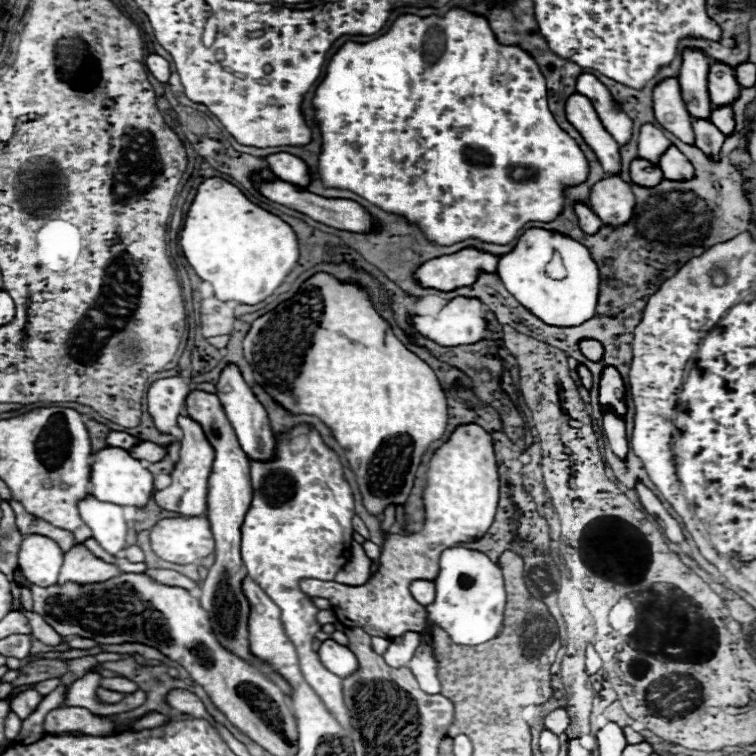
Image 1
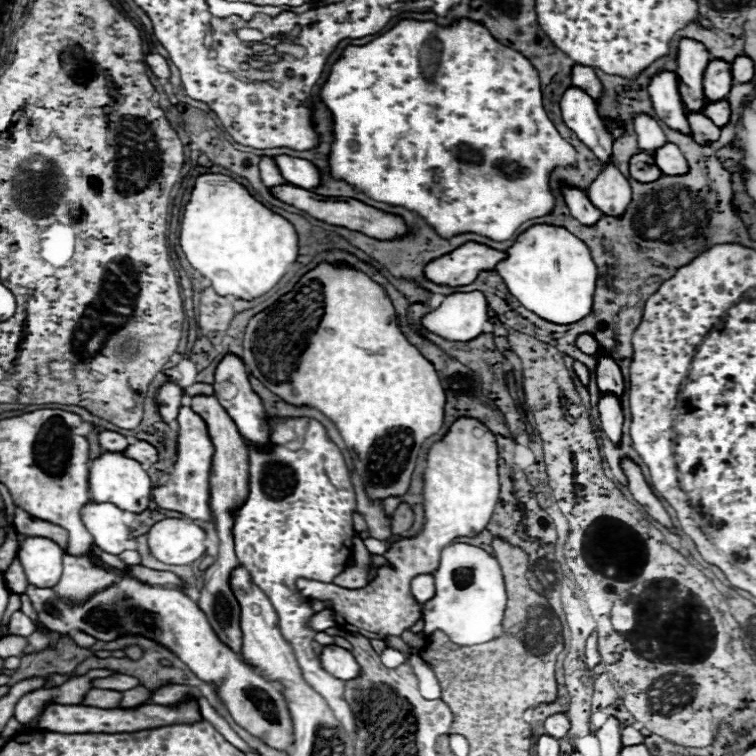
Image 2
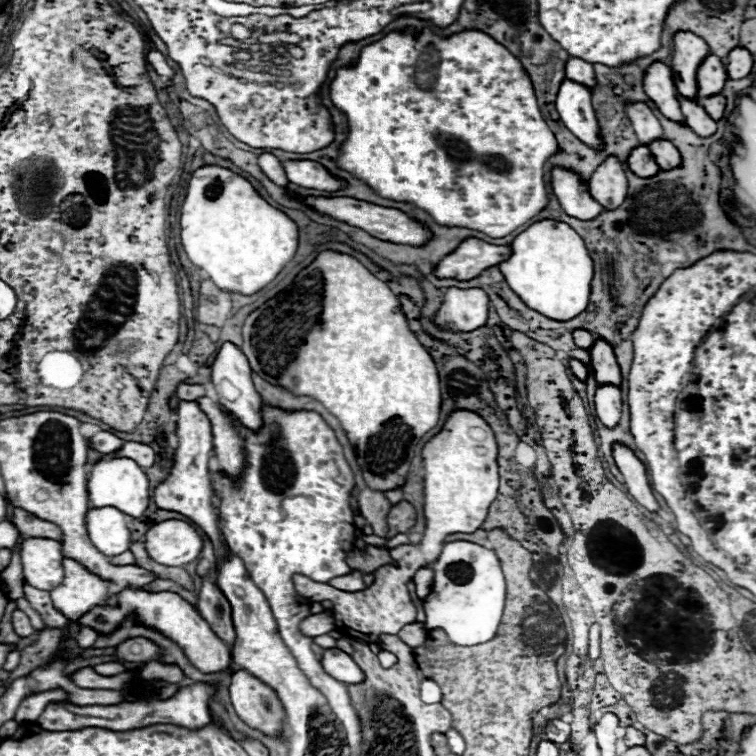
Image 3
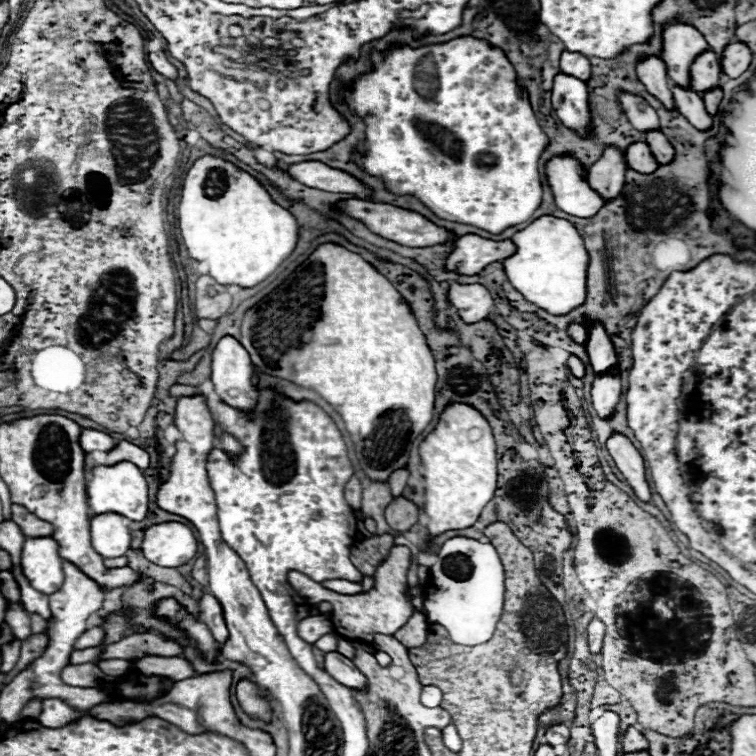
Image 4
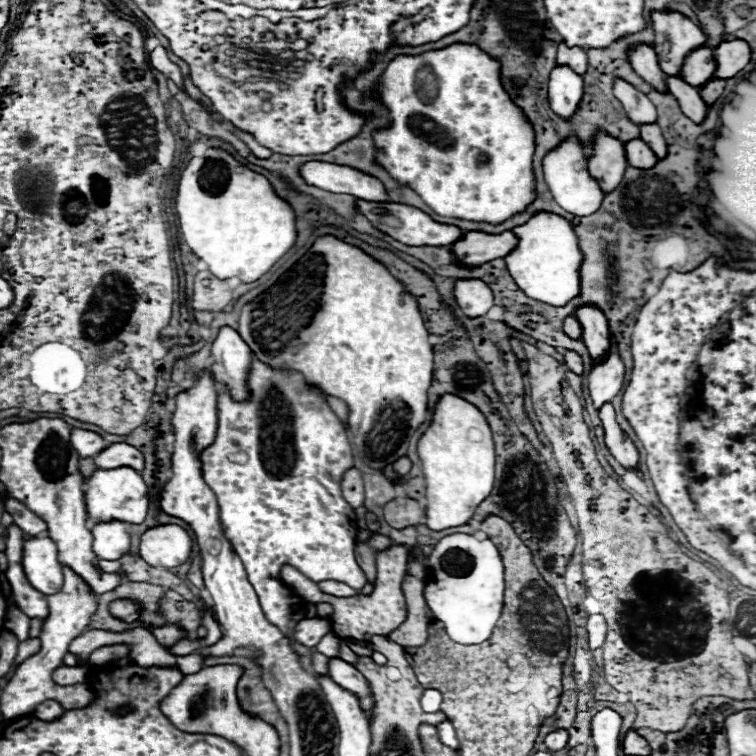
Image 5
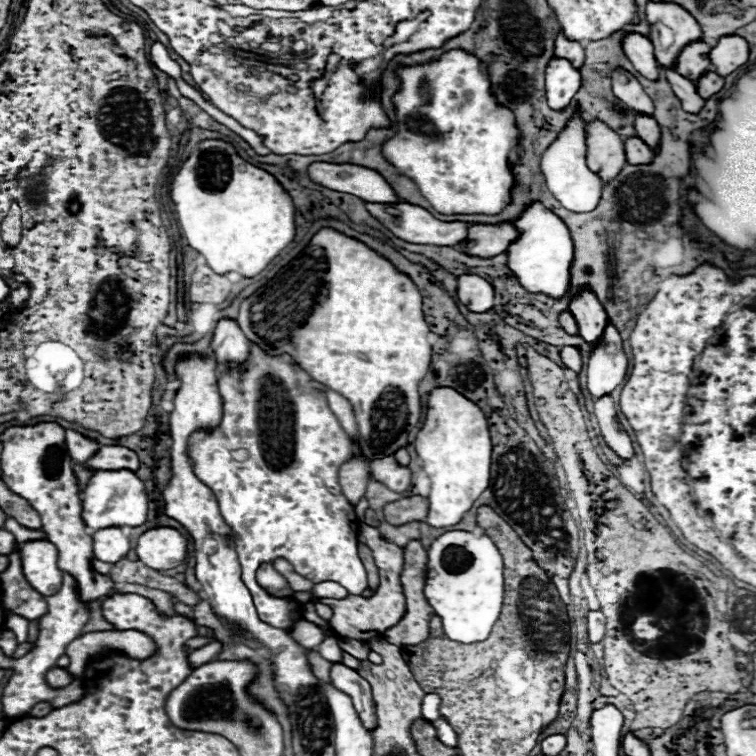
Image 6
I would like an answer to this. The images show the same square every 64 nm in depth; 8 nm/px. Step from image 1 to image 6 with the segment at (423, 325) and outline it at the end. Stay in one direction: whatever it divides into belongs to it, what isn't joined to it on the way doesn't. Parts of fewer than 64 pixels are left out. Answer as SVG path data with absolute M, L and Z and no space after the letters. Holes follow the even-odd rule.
M474 274L458 276L458 300L470 312L488 312L494 306L492 284Z

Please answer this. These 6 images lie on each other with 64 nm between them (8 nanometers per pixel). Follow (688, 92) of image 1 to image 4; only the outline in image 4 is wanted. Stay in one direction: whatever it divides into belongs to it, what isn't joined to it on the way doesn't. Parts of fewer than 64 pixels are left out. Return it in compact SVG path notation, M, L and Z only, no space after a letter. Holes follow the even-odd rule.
M668 22L664 24L662 32L662 52L660 58L666 64L668 78L676 84L688 88L690 82L690 64L698 54L708 50L704 36L692 26L682 22Z

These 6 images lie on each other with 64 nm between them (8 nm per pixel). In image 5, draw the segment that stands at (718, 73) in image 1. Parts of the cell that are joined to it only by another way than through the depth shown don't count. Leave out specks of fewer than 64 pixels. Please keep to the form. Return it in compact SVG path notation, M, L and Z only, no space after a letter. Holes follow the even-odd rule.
M706 44L700 46L700 50L692 50L692 54L688 54L682 66L682 78L696 88L706 84L714 76L714 72L716 72L714 50Z

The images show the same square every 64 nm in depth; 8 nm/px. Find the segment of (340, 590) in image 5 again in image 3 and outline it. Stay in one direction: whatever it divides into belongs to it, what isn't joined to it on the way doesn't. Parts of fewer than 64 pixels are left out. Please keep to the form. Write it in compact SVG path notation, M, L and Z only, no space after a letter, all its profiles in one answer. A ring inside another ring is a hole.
M354 570L354 572L348 574L348 576L332 578L328 584L334 586L334 588L338 588L338 590L344 590L344 592L358 592L358 590L364 590L364 588L366 588L364 582L362 582L362 576L364 576L364 574L360 574L360 572Z

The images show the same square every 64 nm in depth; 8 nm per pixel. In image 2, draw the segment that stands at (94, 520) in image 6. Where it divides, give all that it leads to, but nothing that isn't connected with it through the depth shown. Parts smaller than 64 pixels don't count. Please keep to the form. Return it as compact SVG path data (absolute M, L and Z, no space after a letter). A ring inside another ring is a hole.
M104 452L90 462L90 502L110 502L122 510L142 514L150 502L152 482L140 462L122 456L120 452Z

